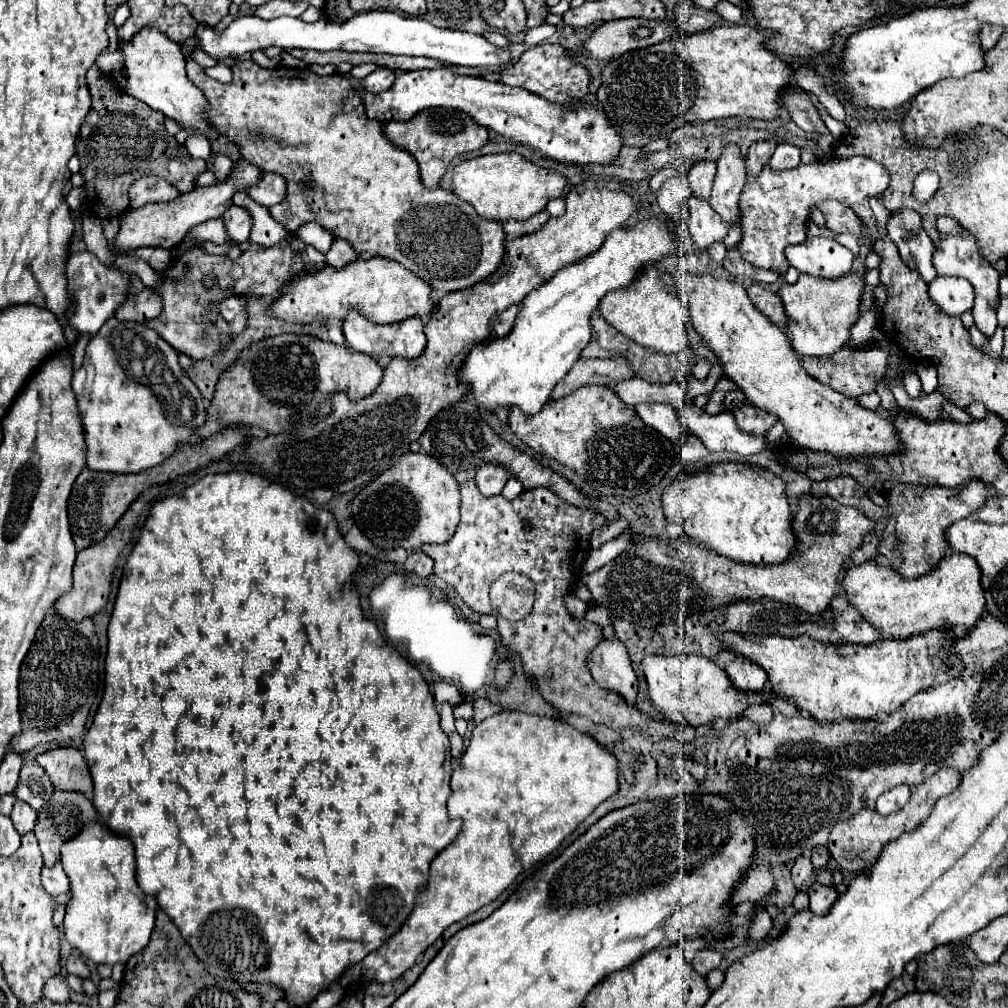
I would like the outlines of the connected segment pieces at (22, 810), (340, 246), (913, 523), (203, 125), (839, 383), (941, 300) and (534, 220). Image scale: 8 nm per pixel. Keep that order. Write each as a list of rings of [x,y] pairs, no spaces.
[[[17,799],[13,805],[13,811],[11,811],[11,821],[13,821],[15,829],[23,835],[23,833],[33,831],[35,821],[37,821],[37,813],[25,801]]]
[[[335,239],[333,245],[331,245],[331,249],[325,253],[327,265],[335,267],[335,269],[341,269],[343,265],[347,265],[347,263],[351,263],[355,259],[357,259],[357,253],[343,239]]]
[[[969,481],[959,487],[925,487],[925,485],[907,485],[899,483],[889,491],[889,505],[891,505],[891,523],[885,529],[885,541],[879,545],[879,553],[885,555],[893,569],[907,579],[915,579],[927,575],[941,563],[947,555],[947,539],[945,531],[969,517],[971,513],[979,511],[985,501],[989,499],[989,485],[981,481]]]
[[[143,27],[139,33],[135,33],[129,41],[119,41],[117,51],[123,55],[123,69],[127,75],[127,87],[125,93],[147,103],[151,109],[161,111],[165,117],[171,117],[179,121],[187,131],[199,131],[211,139],[211,151],[213,153],[223,153],[231,161],[241,159],[239,149],[225,139],[223,135],[217,135],[207,119],[207,101],[201,95],[201,91],[187,79],[185,75],[185,57],[181,53],[179,43],[171,41],[165,33],[153,27]]]
[[[843,347],[833,355],[825,355],[823,359],[817,357],[807,357],[801,355],[803,367],[821,383],[833,387],[835,391],[841,391],[843,395],[849,395],[853,399],[861,395],[869,395],[877,389],[879,381],[883,379],[887,367],[889,367],[889,351],[881,347],[865,347],[865,349],[855,349],[855,347]]]
[[[935,277],[929,295],[937,295],[939,307],[953,309],[955,317],[973,307],[973,285],[961,277]]]
[[[541,211],[541,213],[535,213],[533,217],[525,219],[525,221],[505,221],[503,229],[507,233],[507,237],[521,237],[521,235],[529,235],[533,231],[537,231],[541,225],[545,225],[549,219],[549,213],[547,211]]]

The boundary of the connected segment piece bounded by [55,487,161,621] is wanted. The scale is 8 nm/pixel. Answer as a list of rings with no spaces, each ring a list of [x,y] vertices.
[[[151,487],[149,491],[145,491],[143,495],[139,495],[139,499],[127,509],[127,513],[121,517],[119,521],[119,527],[115,527],[101,543],[93,545],[93,547],[87,547],[83,551],[77,553],[77,561],[75,561],[75,569],[73,569],[73,587],[67,595],[63,595],[57,603],[55,603],[55,611],[65,617],[65,619],[71,619],[71,621],[83,621],[85,617],[93,617],[95,613],[99,613],[107,599],[109,599],[109,593],[111,593],[111,579],[113,579],[113,573],[117,569],[117,561],[121,557],[121,553],[133,543],[135,543],[135,529],[139,525],[139,517],[145,509],[145,505],[149,501],[155,501],[157,497],[161,495],[161,487]]]

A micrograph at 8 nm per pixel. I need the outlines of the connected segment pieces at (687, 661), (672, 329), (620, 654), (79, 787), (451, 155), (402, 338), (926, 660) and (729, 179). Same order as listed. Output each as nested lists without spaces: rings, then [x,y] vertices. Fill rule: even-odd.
[[[645,655],[641,661],[649,697],[661,717],[673,725],[707,725],[715,717],[735,717],[751,703],[763,703],[765,693],[743,693],[733,687],[721,667],[703,655]]]
[[[649,265],[637,273],[637,277],[627,285],[607,293],[599,303],[601,317],[613,325],[619,333],[627,335],[635,343],[661,353],[681,353],[687,349],[685,325],[689,323],[689,313],[675,289],[673,275]]]
[[[603,639],[587,657],[591,675],[603,689],[619,693],[627,703],[637,701],[637,675],[625,645],[619,639]]]
[[[59,747],[37,755],[35,759],[51,777],[55,789],[89,793],[93,781],[83,753],[77,747]]]
[[[425,109],[419,115],[415,115],[411,121],[397,121],[385,125],[385,135],[401,149],[409,151],[421,171],[421,181],[425,187],[437,187],[443,179],[447,165],[451,159],[455,159],[461,153],[481,149],[489,141],[489,131],[481,125],[477,125],[467,113],[457,109]]]
[[[349,309],[347,317],[343,319],[343,335],[353,351],[371,355],[371,357],[381,357],[381,355],[391,355],[391,357],[405,357],[405,359],[415,359],[421,355],[425,349],[425,333],[423,333],[423,321],[419,317],[405,319],[401,323],[391,323],[391,325],[377,325],[365,315],[361,315],[357,309]]]
[[[723,633],[719,637],[731,651],[741,653],[749,661],[761,665],[767,671],[773,693],[797,705],[797,709],[809,711],[819,721],[835,719],[875,719],[883,713],[893,713],[903,705],[913,693],[927,689],[939,681],[945,681],[951,669],[941,669],[941,663],[947,663],[943,651],[931,651],[933,641],[923,635],[909,639],[881,639],[869,645],[855,643],[821,643],[807,635],[801,637],[781,637],[781,635],[741,635],[741,633]]]
[[[727,147],[717,161],[715,185],[711,191],[711,207],[717,211],[727,227],[731,227],[739,217],[739,195],[745,185],[745,161],[737,147]]]

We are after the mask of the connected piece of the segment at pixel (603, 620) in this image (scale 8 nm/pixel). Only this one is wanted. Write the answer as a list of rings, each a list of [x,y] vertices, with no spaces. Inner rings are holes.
[[[591,603],[585,619],[599,627],[607,627],[607,625],[611,625],[611,611],[609,611],[609,607],[601,607],[601,603]]]

